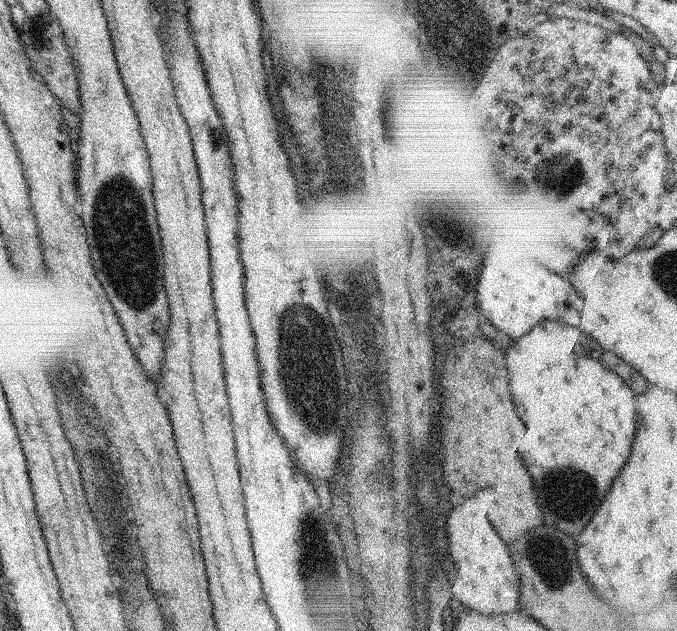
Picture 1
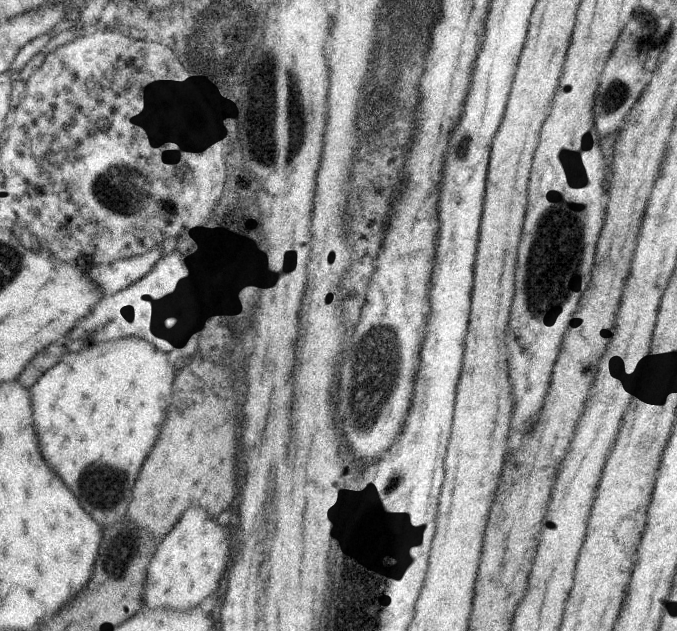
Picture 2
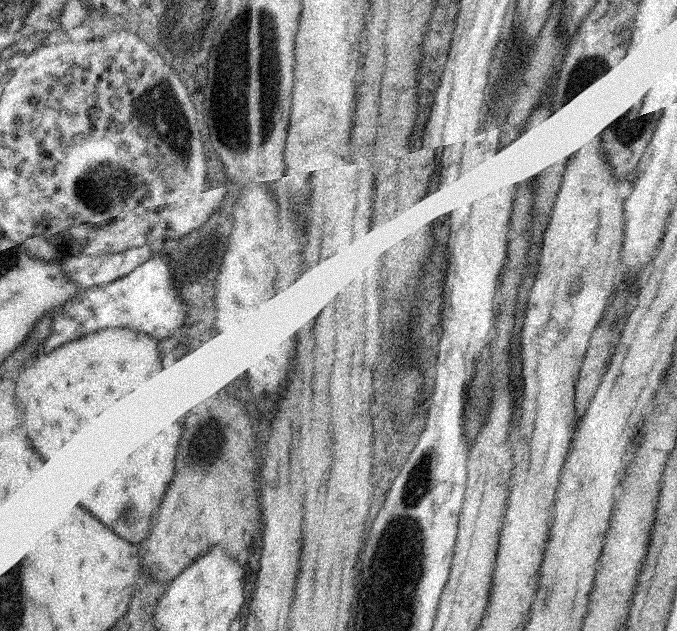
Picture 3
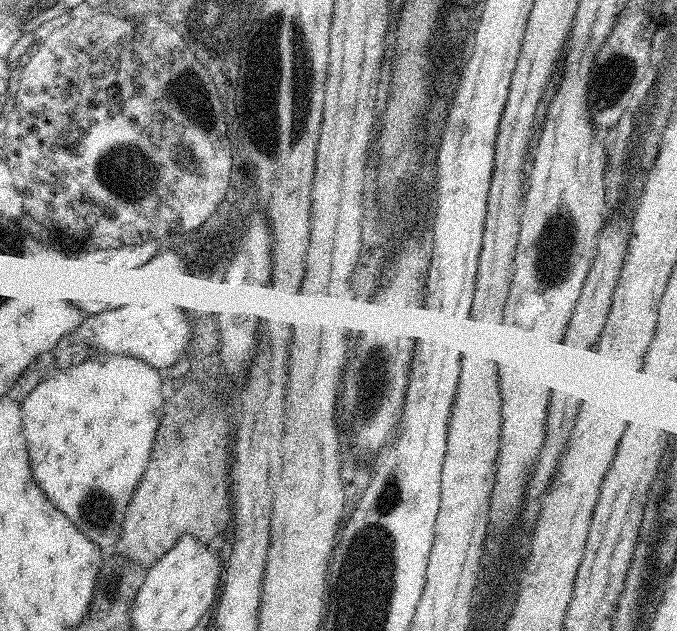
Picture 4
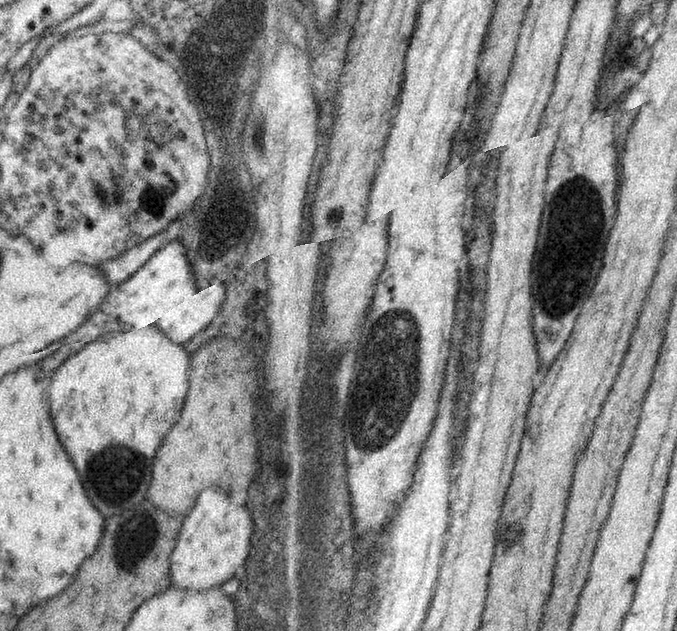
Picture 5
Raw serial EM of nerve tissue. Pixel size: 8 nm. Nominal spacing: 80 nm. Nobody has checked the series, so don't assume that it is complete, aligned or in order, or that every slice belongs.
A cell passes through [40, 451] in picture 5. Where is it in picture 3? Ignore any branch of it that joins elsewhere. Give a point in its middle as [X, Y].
[53, 578]

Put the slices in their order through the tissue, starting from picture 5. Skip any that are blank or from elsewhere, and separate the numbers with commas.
5, 1, 2, 4, 3

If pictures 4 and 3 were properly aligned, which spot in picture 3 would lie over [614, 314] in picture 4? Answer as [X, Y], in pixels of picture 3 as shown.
[631, 341]

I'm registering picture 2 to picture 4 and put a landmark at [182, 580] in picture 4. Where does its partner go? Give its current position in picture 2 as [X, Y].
[186, 562]

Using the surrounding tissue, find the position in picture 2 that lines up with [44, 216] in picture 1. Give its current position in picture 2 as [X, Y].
[637, 227]

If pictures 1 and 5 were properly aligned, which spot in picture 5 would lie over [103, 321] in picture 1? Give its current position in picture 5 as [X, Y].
[590, 328]

